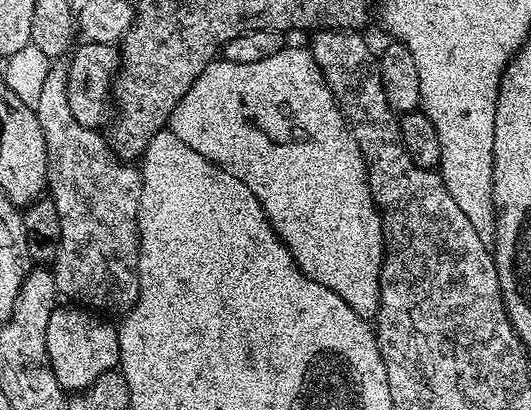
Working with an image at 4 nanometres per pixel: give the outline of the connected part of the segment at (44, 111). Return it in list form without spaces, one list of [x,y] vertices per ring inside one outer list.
[[[51,64],[40,90],[40,100],[33,106],[40,119],[40,131],[44,131],[48,197],[58,204],[60,211],[62,238],[58,257],[52,266],[58,292],[67,302],[77,303],[87,310],[125,315],[138,298],[138,204],[142,190],[141,168],[115,153],[109,140],[103,134],[101,137],[98,129],[80,127],[80,123],[76,123],[76,118],[68,107],[65,64]]]

